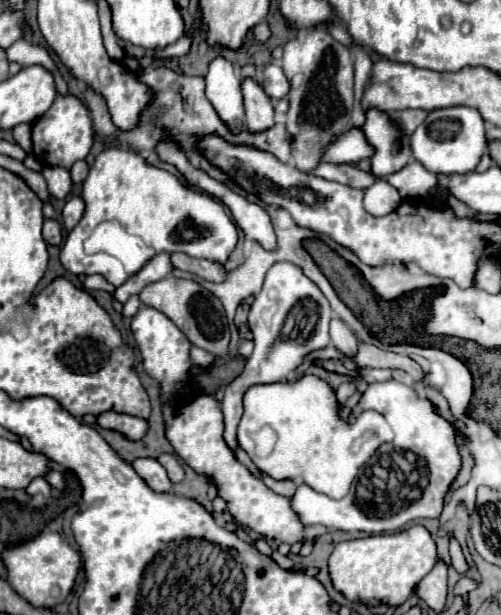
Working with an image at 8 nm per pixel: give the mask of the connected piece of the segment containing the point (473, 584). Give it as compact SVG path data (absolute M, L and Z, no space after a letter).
M463 576L456 584L454 592L455 595L463 596L468 594L470 591L474 590L479 586L479 583L470 579L467 576Z

